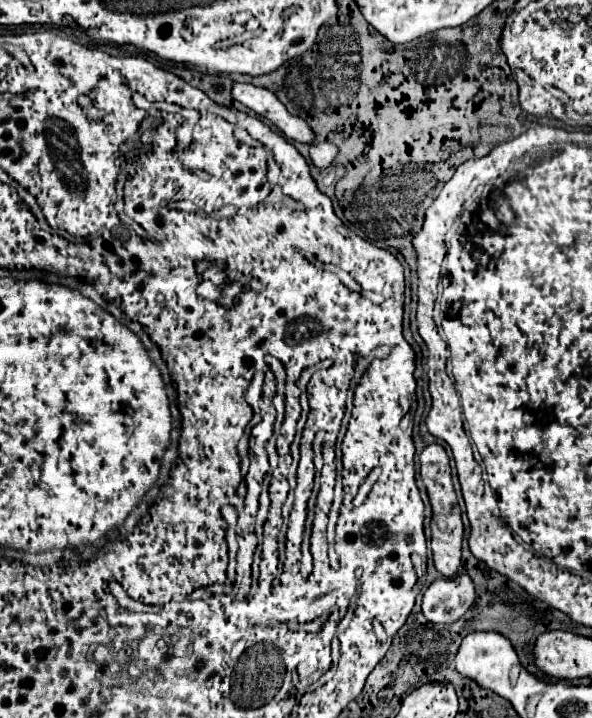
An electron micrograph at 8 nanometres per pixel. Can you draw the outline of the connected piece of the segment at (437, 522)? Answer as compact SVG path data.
M439 444L427 446L421 456L421 480L427 488L429 502L431 502L431 550L433 550L433 562L435 568L443 576L455 576L461 564L461 538L463 538L463 522L461 522L461 510L457 504L457 496L451 482L451 466L449 458Z

